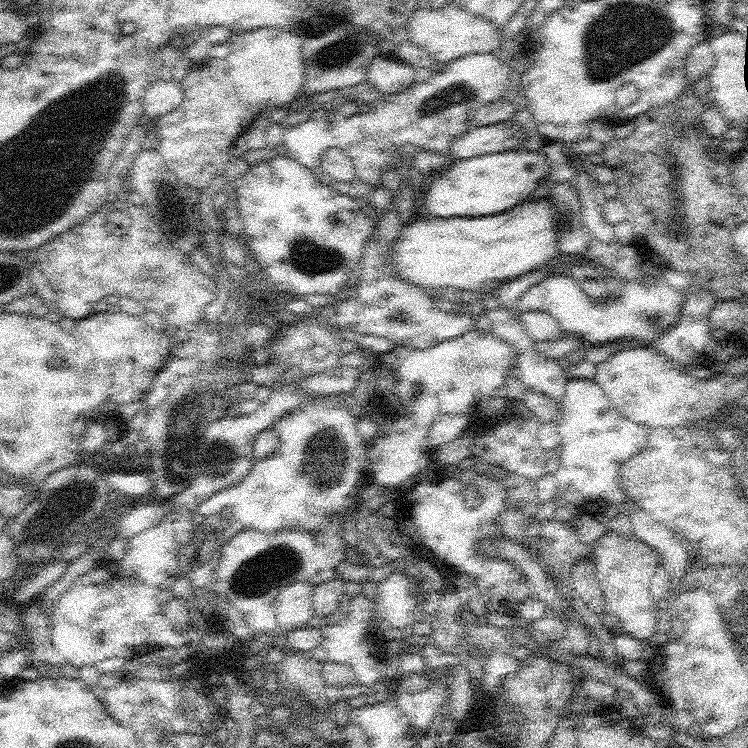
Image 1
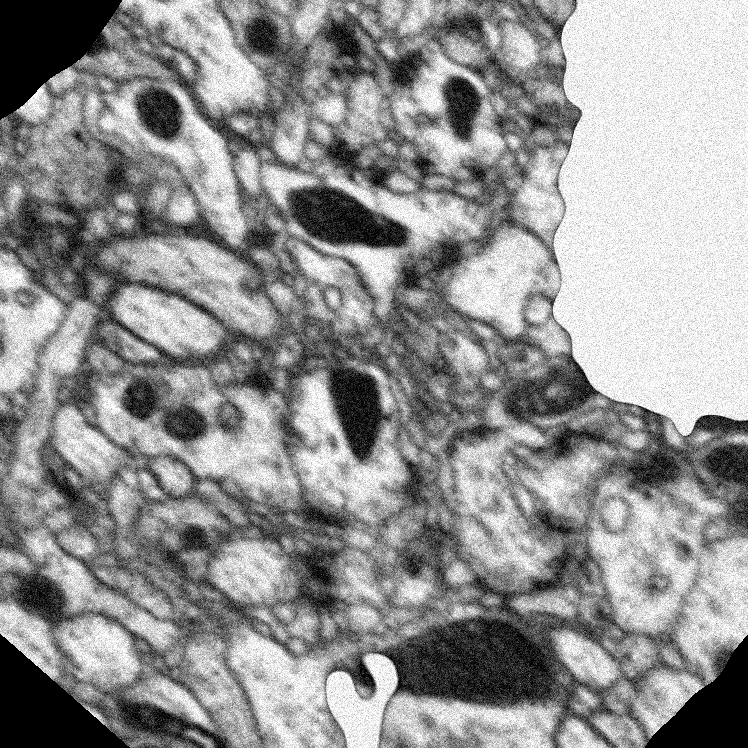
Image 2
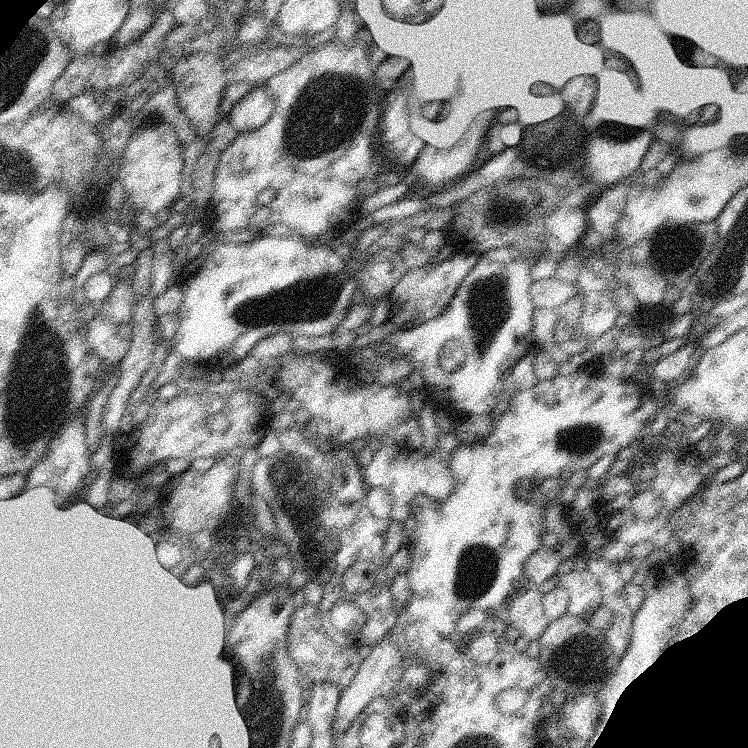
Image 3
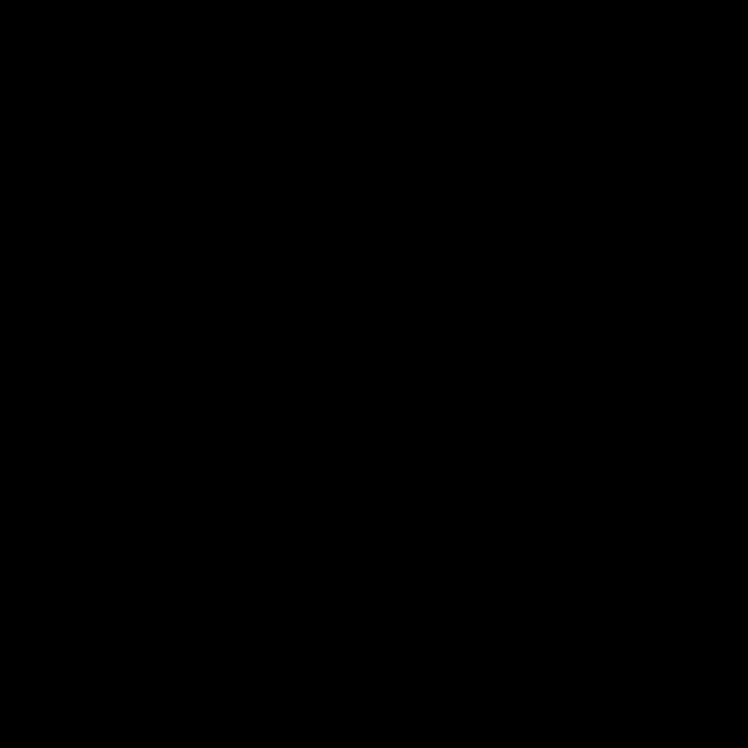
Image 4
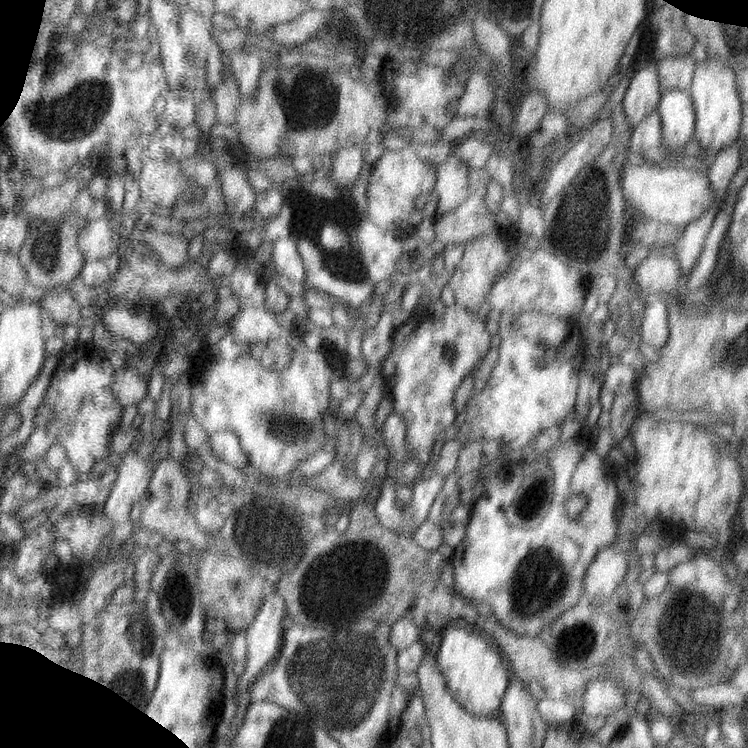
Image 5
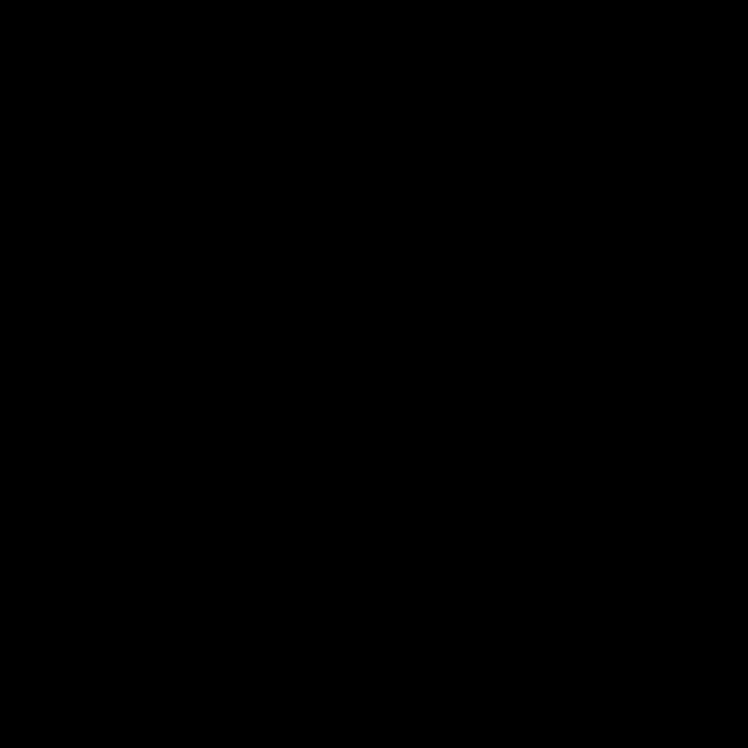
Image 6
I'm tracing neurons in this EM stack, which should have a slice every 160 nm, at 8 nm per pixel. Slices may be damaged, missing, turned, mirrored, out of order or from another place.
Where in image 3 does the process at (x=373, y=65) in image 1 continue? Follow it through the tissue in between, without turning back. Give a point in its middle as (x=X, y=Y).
(x=255, y=109)

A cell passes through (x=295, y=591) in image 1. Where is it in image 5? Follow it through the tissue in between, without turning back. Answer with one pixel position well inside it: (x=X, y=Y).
(x=94, y=241)

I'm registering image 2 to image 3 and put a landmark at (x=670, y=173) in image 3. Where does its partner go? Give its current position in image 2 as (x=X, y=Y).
(x=189, y=50)

